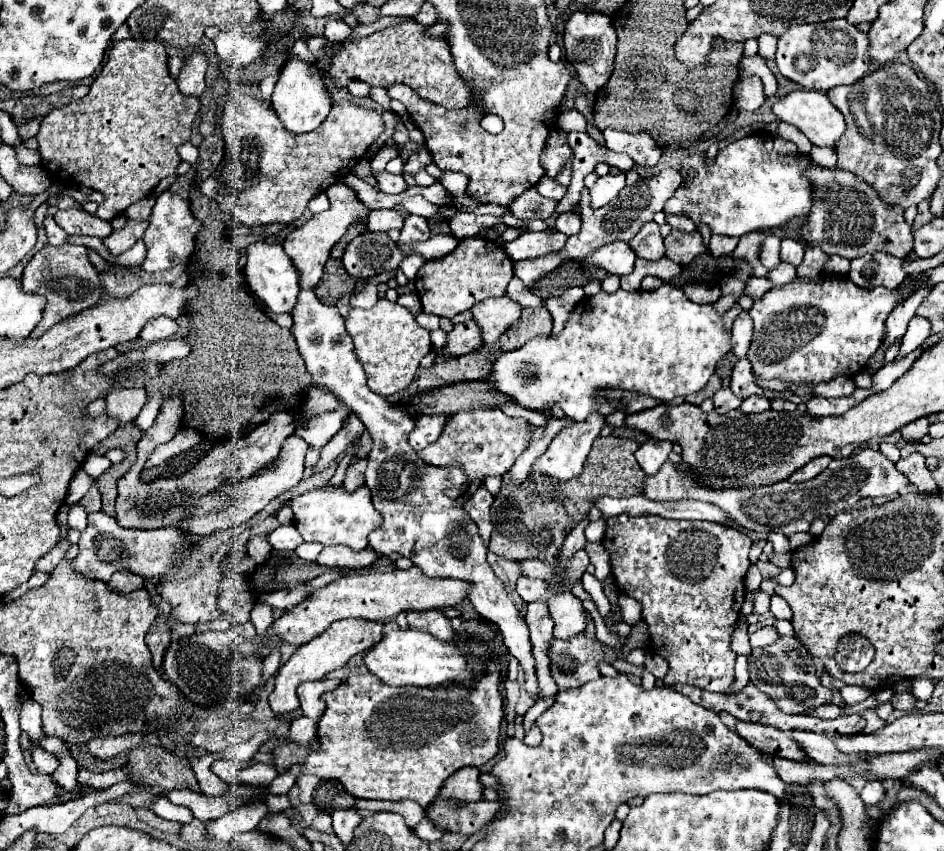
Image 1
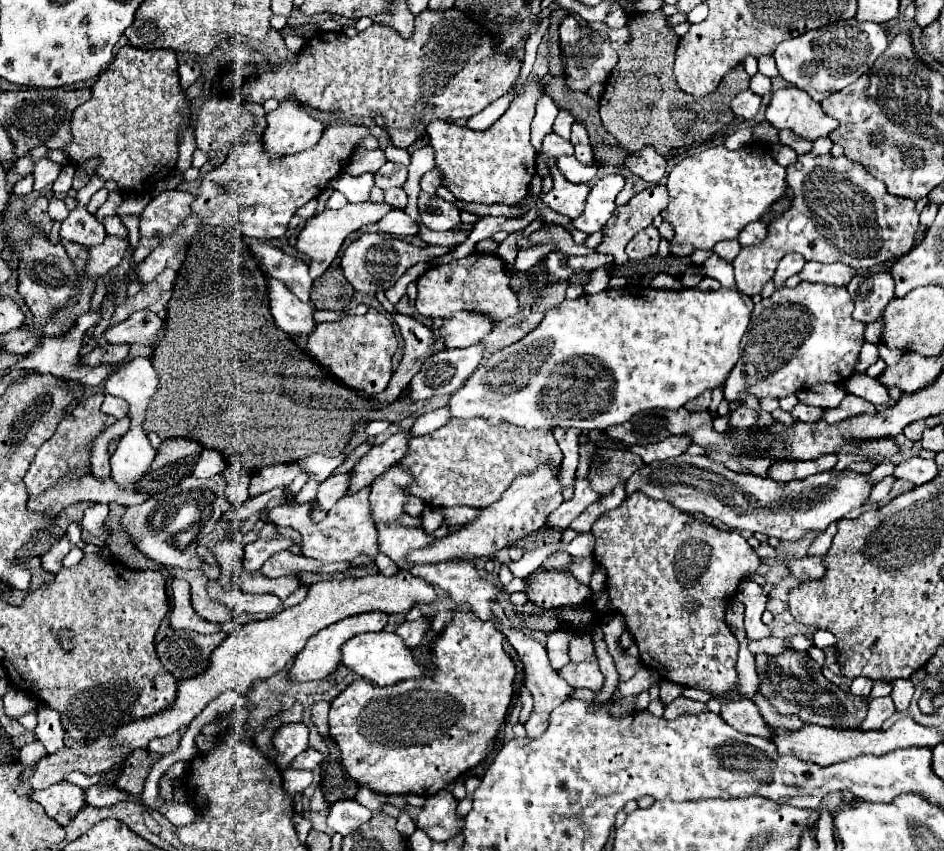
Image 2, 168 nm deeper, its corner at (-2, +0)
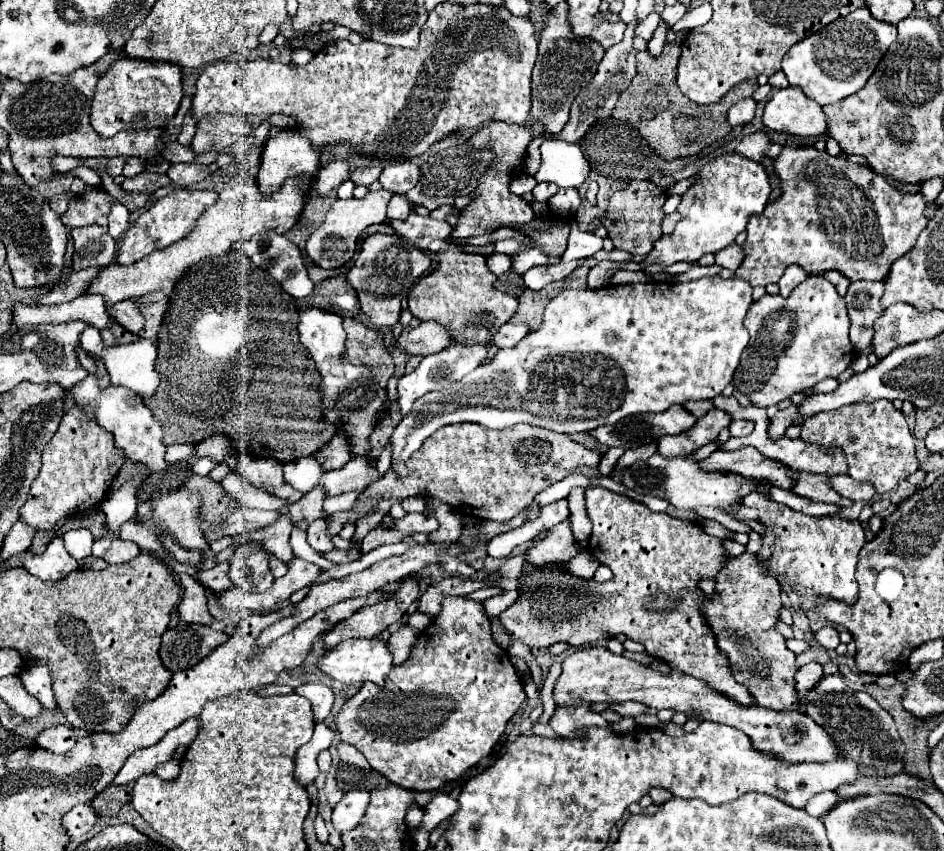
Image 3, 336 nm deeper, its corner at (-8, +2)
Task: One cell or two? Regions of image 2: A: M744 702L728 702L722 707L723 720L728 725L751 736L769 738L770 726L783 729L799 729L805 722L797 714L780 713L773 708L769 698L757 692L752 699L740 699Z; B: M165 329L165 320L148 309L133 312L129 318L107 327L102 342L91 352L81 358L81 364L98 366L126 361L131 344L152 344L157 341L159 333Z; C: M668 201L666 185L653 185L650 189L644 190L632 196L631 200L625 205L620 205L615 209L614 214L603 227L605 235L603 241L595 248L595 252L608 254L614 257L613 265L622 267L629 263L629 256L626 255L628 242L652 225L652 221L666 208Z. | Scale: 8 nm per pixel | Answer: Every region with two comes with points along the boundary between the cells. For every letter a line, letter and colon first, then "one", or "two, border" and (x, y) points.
A: two, border (750, 699), (761, 717), (770, 725)
B: two, border (102, 341), (116, 343), (130, 344)
C: one

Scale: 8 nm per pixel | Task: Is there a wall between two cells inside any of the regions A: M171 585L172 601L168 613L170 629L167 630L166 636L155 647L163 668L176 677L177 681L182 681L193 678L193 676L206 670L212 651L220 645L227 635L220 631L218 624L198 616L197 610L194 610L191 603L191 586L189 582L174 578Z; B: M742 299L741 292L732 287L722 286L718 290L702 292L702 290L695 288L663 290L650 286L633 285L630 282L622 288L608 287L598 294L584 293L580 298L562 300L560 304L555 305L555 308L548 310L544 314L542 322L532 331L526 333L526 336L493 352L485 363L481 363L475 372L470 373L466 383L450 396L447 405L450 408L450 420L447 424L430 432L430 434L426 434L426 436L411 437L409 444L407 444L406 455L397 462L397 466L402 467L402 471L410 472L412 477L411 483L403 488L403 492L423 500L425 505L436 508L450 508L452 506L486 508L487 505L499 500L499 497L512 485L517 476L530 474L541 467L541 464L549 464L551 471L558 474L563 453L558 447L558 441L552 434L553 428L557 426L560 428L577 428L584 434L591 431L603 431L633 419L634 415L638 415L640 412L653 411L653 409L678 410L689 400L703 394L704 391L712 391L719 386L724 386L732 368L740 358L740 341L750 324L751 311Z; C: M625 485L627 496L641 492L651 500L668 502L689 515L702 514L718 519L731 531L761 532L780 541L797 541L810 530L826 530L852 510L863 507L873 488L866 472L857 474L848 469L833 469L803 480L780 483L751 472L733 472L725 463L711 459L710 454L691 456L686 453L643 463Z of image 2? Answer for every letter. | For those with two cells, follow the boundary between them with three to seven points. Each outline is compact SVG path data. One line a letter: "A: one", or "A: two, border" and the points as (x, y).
A: two, border (170, 627), (192, 629), (199, 633), (207, 634), (219, 631)
B: two, border (450, 419), (478, 416), (493, 424), (505, 422), (527, 429), (547, 428), (550, 431)
C: one

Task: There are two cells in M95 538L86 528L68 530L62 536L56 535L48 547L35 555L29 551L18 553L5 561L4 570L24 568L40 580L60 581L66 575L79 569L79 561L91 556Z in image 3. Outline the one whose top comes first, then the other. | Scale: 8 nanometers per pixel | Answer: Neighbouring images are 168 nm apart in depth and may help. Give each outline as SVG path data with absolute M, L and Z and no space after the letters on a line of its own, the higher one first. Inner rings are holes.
M86 528L68 530L62 535L66 551L76 560L81 561L91 556L91 548L95 541L92 534Z
M56 535L41 554L35 555L29 551L18 553L5 561L3 567L4 570L21 567L35 578L56 582L66 578L70 572L79 569L80 565L79 561L66 551L63 537Z

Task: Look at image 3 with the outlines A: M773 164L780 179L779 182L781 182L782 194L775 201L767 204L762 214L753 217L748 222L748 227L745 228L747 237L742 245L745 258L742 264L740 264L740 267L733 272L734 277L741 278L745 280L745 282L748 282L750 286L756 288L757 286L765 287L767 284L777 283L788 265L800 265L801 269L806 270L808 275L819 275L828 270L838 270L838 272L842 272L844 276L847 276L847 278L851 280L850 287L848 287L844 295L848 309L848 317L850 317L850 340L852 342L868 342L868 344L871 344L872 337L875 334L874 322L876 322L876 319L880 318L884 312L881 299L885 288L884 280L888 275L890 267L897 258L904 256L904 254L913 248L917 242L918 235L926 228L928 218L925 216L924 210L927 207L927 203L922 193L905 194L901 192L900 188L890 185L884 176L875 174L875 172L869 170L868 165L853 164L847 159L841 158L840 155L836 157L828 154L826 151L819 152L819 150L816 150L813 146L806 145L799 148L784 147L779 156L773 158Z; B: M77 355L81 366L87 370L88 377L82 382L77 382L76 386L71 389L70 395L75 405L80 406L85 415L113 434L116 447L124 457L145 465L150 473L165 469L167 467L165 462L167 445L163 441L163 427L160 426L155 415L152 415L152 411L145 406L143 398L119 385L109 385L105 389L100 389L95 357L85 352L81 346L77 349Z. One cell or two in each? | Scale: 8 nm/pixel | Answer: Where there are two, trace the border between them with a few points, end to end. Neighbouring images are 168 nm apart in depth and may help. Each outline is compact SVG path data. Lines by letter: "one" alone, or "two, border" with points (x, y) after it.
A: two, border (883, 280), (860, 279), (851, 282)
B: one

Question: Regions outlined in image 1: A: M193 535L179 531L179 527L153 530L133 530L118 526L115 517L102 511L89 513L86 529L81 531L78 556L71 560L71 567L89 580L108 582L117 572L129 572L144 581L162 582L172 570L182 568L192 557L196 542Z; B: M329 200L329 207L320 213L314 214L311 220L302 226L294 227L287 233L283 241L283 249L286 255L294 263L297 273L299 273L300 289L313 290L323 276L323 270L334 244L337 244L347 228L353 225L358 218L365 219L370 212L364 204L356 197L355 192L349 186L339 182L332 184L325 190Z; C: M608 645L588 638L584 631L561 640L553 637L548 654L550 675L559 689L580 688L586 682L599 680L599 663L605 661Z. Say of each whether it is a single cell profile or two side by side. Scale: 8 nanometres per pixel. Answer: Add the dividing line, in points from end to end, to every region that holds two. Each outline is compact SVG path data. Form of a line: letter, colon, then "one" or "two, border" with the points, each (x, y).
A: one
B: one
C: one

